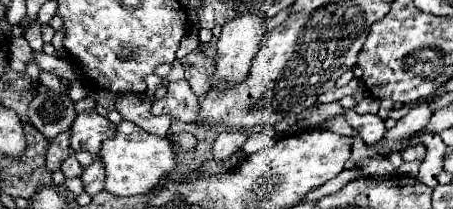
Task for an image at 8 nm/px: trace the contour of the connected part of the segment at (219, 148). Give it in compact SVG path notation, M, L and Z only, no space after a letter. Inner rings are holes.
M224 131L216 137L214 147L212 147L212 159L214 161L226 161L230 155L234 155L236 151L240 151L242 143L246 141L246 135L242 135L240 131Z

